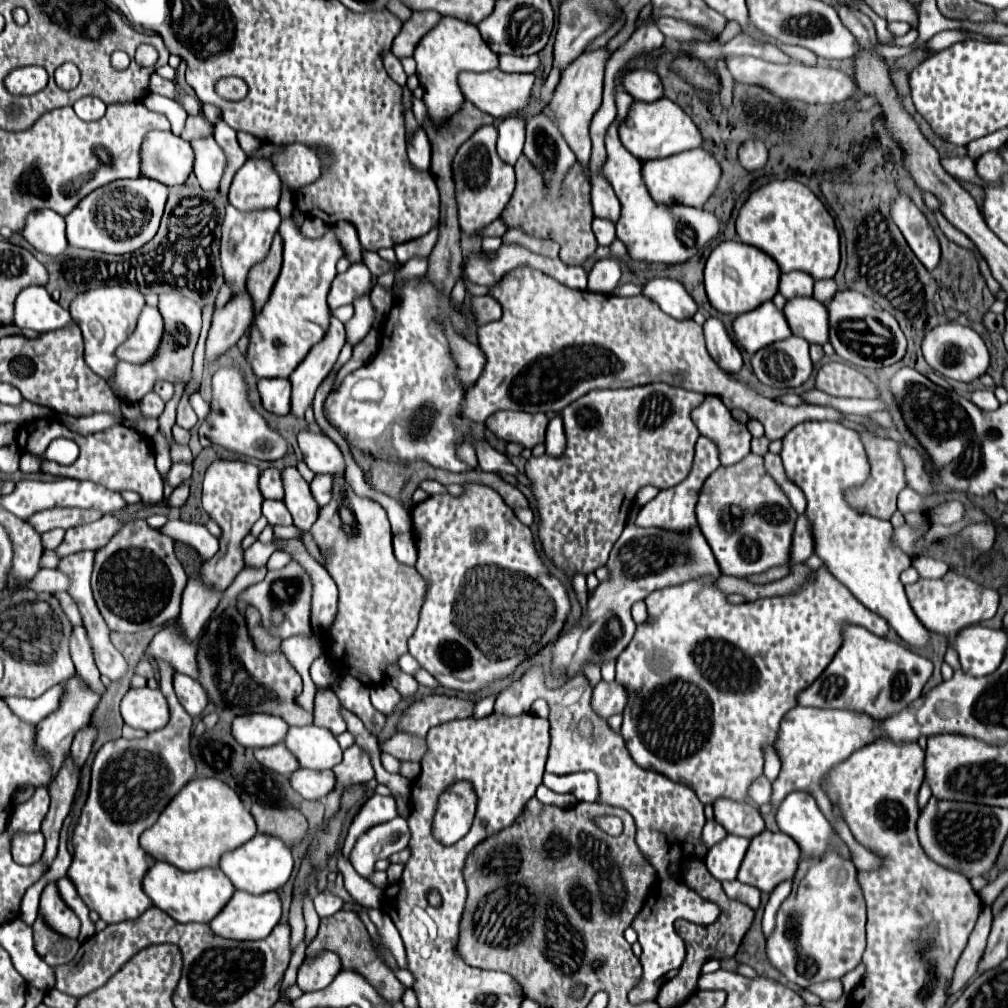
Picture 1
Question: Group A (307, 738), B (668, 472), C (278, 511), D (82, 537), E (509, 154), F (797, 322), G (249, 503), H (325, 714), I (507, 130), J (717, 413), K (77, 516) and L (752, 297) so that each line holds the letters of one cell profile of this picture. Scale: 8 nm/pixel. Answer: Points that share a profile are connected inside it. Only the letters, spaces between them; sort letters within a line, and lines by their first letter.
A
B
C
D
E I
F
G
H
J
K
L

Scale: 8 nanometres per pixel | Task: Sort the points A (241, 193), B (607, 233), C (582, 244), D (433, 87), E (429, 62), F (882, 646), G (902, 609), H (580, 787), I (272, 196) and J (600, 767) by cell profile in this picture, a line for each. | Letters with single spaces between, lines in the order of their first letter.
A I
B
C
D E
F
G
H
J

